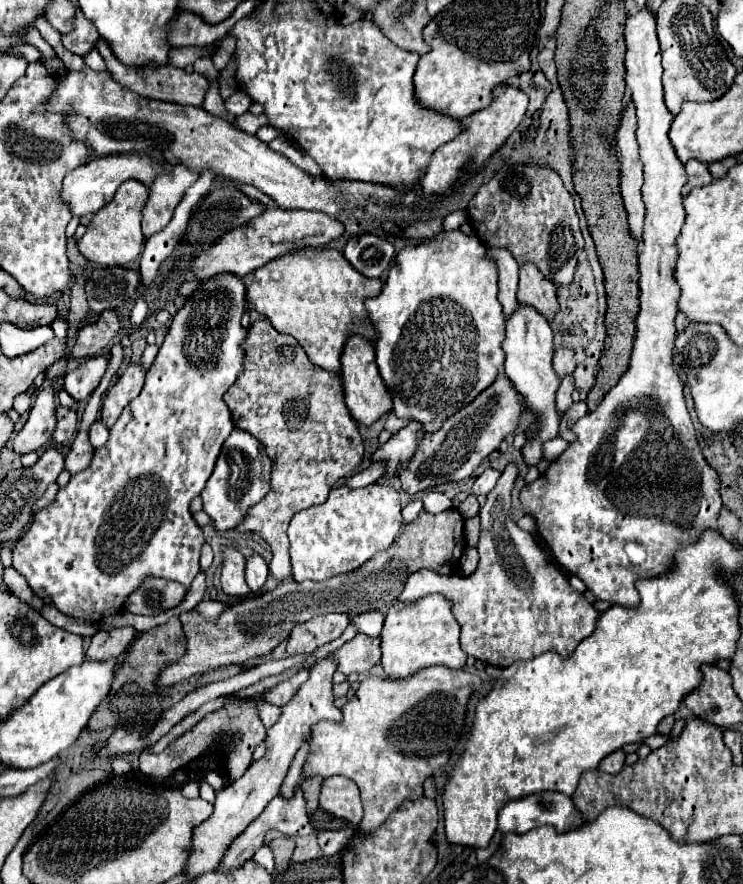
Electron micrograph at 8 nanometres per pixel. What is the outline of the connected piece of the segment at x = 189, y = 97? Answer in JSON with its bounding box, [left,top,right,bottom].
[94,39,210,107]

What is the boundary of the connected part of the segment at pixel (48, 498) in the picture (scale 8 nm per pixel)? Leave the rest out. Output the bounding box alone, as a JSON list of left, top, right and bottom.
[35,483,58,511]

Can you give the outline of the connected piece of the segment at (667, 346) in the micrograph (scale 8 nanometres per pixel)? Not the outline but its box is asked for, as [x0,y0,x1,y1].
[520,7,722,609]

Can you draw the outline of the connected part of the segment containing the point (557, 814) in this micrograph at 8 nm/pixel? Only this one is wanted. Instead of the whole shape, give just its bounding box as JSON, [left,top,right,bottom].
[498,791,582,835]

